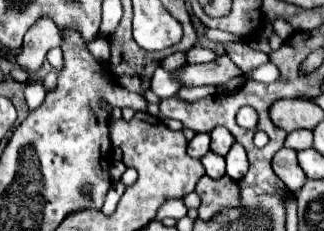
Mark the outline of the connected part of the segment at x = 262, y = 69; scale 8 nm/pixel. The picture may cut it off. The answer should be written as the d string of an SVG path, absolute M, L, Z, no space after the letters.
M270 62L244 74L244 82L276 82L276 80L278 80L278 68Z

